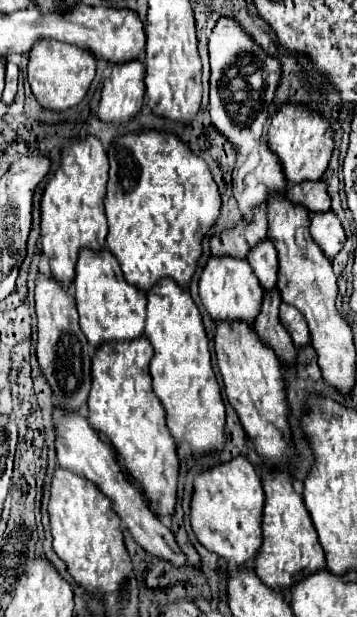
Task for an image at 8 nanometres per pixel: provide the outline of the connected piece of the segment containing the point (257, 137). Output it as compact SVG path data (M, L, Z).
M220 17L216 21L216 27L212 29L212 35L208 39L208 51L210 51L210 119L212 127L220 131L220 135L226 135L226 139L236 147L236 165L232 169L232 189L234 197L238 201L238 207L244 215L244 219L252 219L254 209L262 207L268 201L268 193L272 191L284 191L286 179L284 171L280 171L280 161L272 151L268 151L268 143L264 143L264 129L268 123L270 113L274 111L274 93L280 85L282 75L282 63L268 55L244 29L242 25L232 17Z

